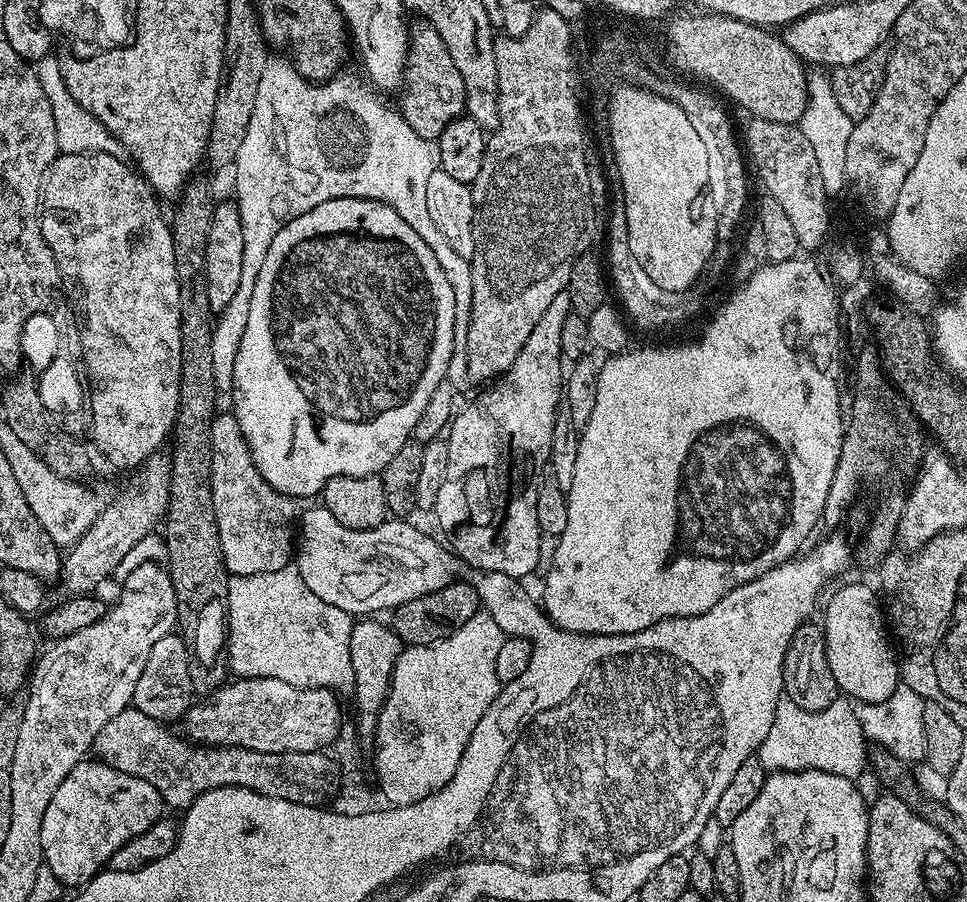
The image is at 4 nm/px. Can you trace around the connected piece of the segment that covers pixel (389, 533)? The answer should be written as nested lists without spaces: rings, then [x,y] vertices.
[[[323,506],[308,508],[298,516],[298,543],[294,548],[294,566],[300,572],[302,582],[308,589],[318,594],[322,602],[330,602],[330,606],[338,606],[346,614],[364,618],[369,614],[380,614],[383,608],[395,610],[406,602],[418,598],[422,594],[430,594],[436,589],[445,588],[448,584],[457,583],[456,576],[462,569],[462,561],[451,548],[439,539],[427,536],[420,528],[415,528],[404,518],[389,518],[383,524],[370,530],[350,530],[330,514]]]

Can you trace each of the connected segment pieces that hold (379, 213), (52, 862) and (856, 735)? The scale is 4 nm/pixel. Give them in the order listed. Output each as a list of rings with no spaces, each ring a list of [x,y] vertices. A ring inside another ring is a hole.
[[[349,196],[334,198],[330,202],[322,202],[322,206],[314,206],[314,210],[294,218],[290,223],[283,224],[278,230],[278,234],[274,234],[274,242],[270,242],[270,250],[266,250],[262,270],[258,270],[258,282],[254,282],[254,294],[250,297],[250,315],[246,322],[246,334],[242,334],[242,342],[236,346],[234,378],[232,379],[230,393],[233,408],[231,408],[231,411],[235,415],[242,432],[242,438],[252,455],[254,466],[258,468],[262,478],[266,480],[270,487],[278,490],[284,496],[299,498],[299,496],[319,497],[330,478],[374,476],[383,472],[386,462],[390,462],[390,458],[394,458],[394,454],[398,454],[398,450],[402,450],[402,446],[409,443],[412,428],[418,422],[418,418],[422,418],[422,410],[426,410],[426,402],[430,402],[430,394],[434,394],[434,390],[439,384],[445,383],[448,375],[448,363],[454,351],[452,343],[457,343],[458,340],[456,334],[457,315],[458,309],[454,302],[454,290],[450,290],[450,282],[446,282],[446,274],[442,274],[442,266],[438,266],[438,258],[434,258],[434,250],[430,250],[430,246],[426,246],[426,242],[422,242],[421,236],[407,224],[406,218],[402,218],[402,214],[398,214],[398,210],[394,210],[388,204],[383,204],[377,200],[367,200],[366,198],[350,198]]]
[[[81,762],[62,778],[58,790],[54,790],[54,798],[50,798],[50,806],[46,806],[46,814],[42,814],[42,850],[44,864],[65,886],[83,886],[105,871],[108,859],[116,850],[126,846],[130,838],[150,830],[154,822],[158,822],[165,815],[164,799],[142,778],[134,778],[134,774],[122,774],[122,770],[112,768],[103,762],[88,764]]]
[[[782,698],[774,710],[774,723],[770,725],[770,731],[766,733],[766,738],[758,753],[758,759],[760,765],[769,773],[801,772],[807,768],[813,768],[838,774],[847,780],[856,780],[863,774],[864,768],[866,772],[866,765],[870,760],[869,747],[867,749],[864,744],[866,745],[866,737],[851,699],[837,698],[828,707],[811,712],[802,710],[802,706],[794,706],[794,702],[790,699]]]

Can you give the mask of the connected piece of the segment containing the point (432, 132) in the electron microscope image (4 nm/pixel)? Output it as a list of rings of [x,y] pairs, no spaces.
[[[413,23],[410,28],[408,63],[404,65],[404,78],[398,92],[398,111],[414,134],[437,141],[450,122],[465,115],[466,86],[462,74],[458,74],[458,66],[454,66],[454,58],[450,58],[450,50],[446,50],[446,42],[442,42],[442,34],[430,23],[416,23],[420,24]]]

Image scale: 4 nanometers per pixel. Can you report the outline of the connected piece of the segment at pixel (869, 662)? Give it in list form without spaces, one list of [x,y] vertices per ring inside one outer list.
[[[864,584],[842,585],[829,598],[828,609],[822,619],[830,674],[834,674],[837,689],[860,704],[873,704],[890,698],[897,684],[901,683],[897,653],[894,648],[892,653],[888,645],[890,632],[886,627],[885,613],[878,603],[877,593],[869,588]]]

